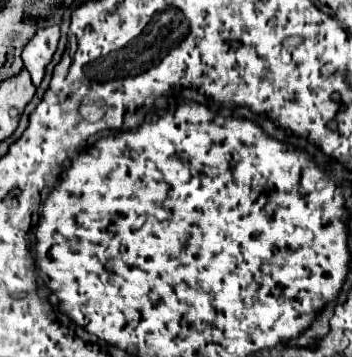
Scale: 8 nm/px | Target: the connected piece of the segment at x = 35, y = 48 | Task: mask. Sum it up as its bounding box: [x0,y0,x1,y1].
[21,25,59,85]

